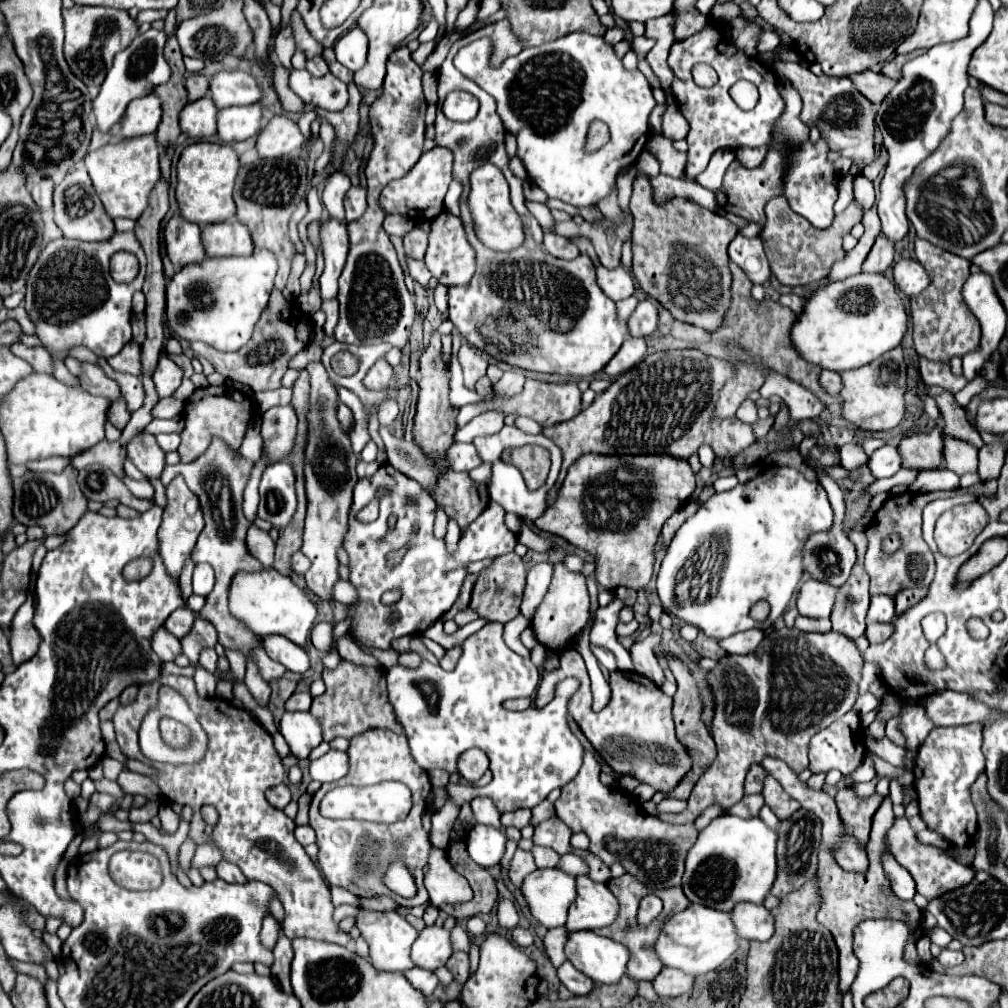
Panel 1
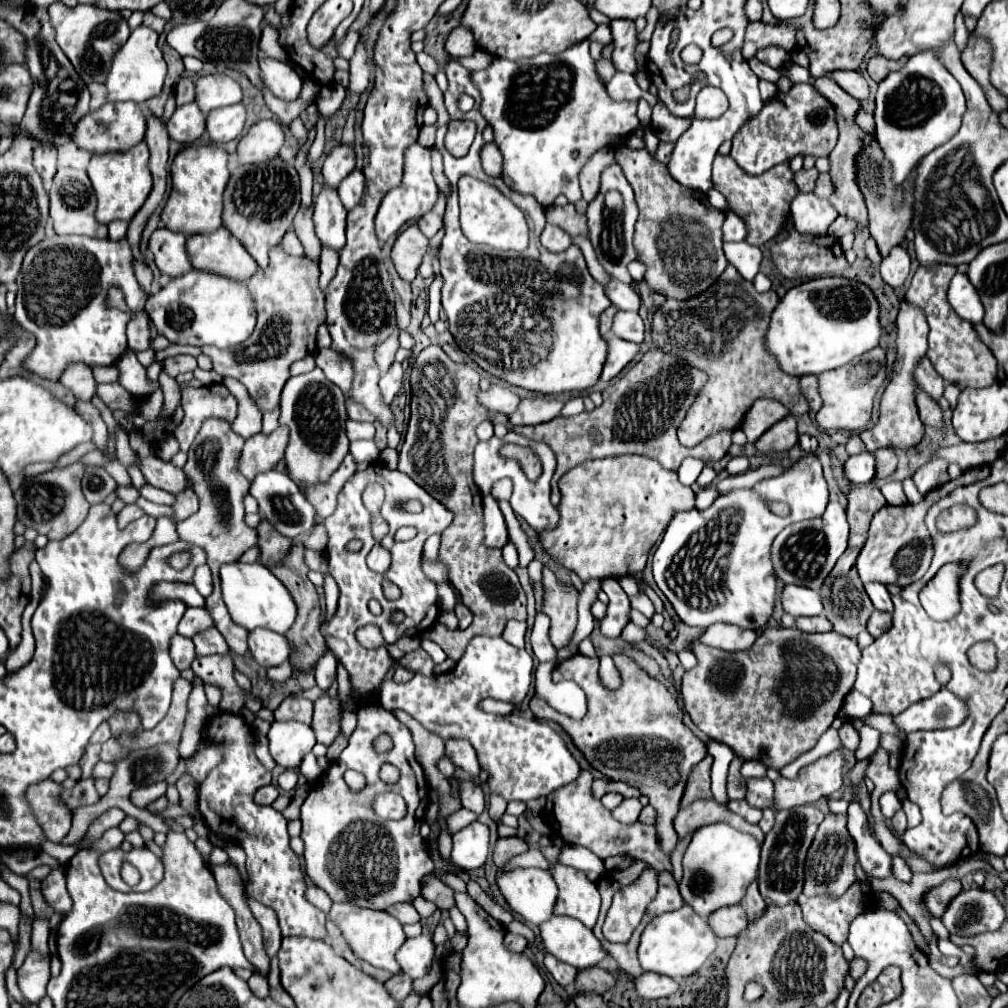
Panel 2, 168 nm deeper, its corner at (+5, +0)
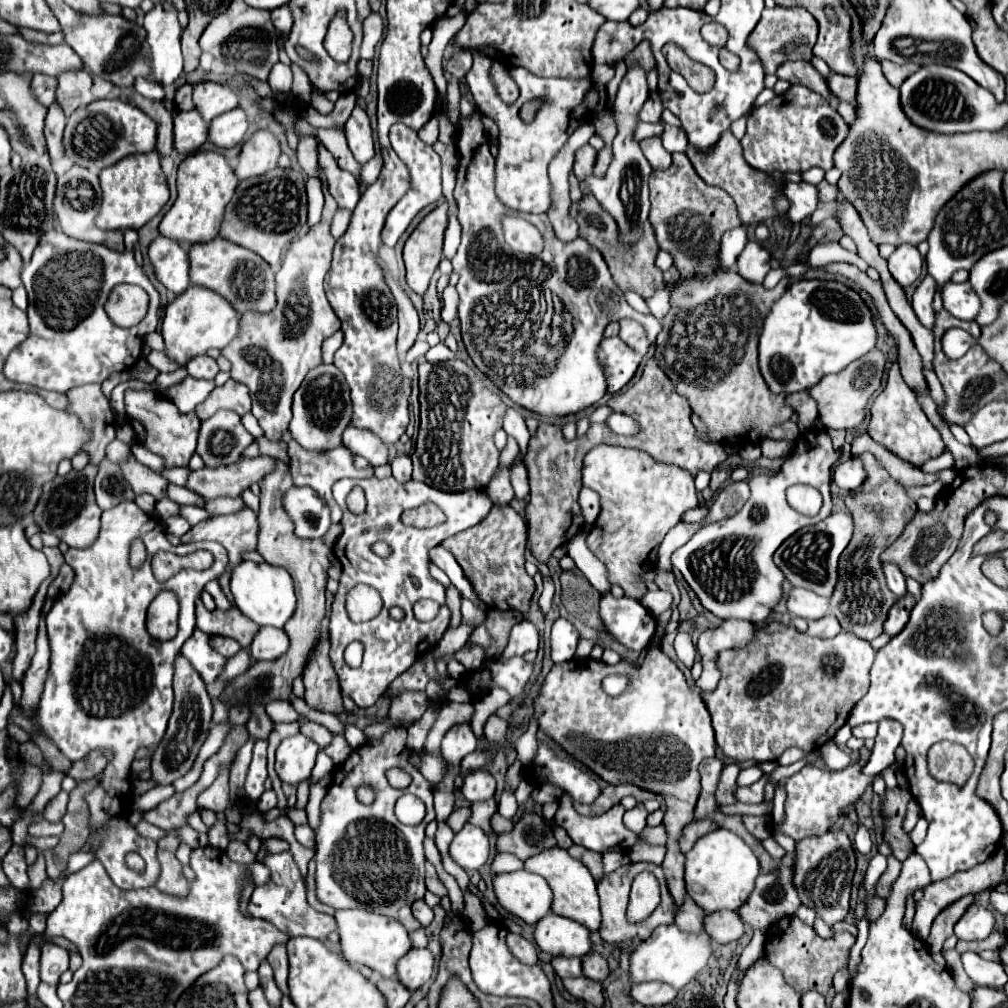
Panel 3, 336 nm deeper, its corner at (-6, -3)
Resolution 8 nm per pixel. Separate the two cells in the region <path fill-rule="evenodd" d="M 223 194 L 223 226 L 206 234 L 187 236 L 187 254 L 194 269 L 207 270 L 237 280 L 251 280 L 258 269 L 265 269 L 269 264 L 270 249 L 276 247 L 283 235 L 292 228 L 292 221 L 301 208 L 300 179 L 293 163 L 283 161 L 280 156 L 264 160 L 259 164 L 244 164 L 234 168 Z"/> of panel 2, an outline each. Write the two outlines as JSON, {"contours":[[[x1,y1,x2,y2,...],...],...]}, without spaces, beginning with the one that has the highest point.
{"contours":[[[280,156,271,160,264,160,259,164,244,164,234,168,223,194,224,211,223,226,231,231,241,242,245,250,255,259,259,269,267,268,270,249,276,247,283,235,292,228,292,221,301,208,300,206,300,179,293,163,283,161]],[[225,226,211,233,188,235,186,247,194,269,237,280,251,280,259,269,255,259]]]}

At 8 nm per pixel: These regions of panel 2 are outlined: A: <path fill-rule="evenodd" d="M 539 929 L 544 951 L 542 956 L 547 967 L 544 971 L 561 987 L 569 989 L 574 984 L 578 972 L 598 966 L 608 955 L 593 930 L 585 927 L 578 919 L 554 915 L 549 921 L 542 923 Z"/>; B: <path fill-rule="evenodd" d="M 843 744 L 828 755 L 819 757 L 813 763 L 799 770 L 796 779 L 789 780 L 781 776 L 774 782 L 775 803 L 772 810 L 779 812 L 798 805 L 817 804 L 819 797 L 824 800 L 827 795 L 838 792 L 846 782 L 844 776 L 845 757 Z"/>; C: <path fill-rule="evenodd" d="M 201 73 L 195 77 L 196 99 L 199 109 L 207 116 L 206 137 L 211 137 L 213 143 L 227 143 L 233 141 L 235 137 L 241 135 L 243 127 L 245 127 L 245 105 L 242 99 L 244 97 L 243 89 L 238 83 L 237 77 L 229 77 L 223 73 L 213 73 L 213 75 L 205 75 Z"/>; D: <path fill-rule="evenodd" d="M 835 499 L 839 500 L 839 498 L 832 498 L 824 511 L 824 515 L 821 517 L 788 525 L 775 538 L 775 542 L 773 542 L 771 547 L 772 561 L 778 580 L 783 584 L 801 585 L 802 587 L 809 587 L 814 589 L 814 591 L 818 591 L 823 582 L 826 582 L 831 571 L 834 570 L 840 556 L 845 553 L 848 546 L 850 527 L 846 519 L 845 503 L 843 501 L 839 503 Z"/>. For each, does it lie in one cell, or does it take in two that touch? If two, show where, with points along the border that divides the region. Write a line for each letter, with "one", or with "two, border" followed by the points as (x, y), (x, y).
A: two, border (544, 953), (552, 954), (559, 960), (571, 964), (578, 971)
B: one
C: two, border (241, 102), (215, 108), (207, 115)
D: one

